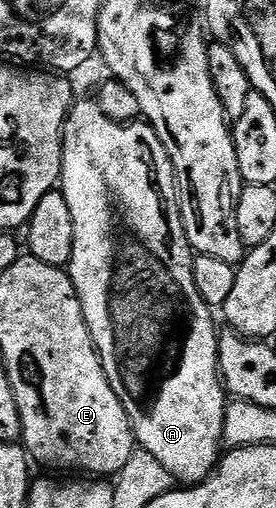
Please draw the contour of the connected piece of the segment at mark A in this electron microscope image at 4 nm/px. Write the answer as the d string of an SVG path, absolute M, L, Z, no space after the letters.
M91 100L91 102L76 101L72 105L71 111L67 114L67 123L63 125L63 172L61 175L61 189L65 196L65 204L69 204L69 212L73 215L73 252L71 253L71 261L69 263L69 273L71 276L71 283L75 285L75 291L79 297L79 303L83 309L83 315L87 321L87 327L91 333L91 338L95 342L95 347L99 353L99 358L103 361L105 368L105 376L109 380L109 384L113 388L113 392L117 392L117 396L121 400L121 404L125 408L125 412L129 416L129 424L131 425L132 432L135 433L135 441L145 452L149 452L149 456L160 462L161 468L165 468L165 472L169 472L172 479L179 484L194 484L197 482L204 482L210 478L215 467L219 465L221 457L221 443L223 442L223 425L225 424L225 416L227 415L227 403L229 395L223 385L223 379L219 372L219 335L220 331L215 330L215 318L213 315L212 307L205 304L205 300L201 300L201 292L197 292L197 284L193 280L193 264L195 258L187 233L183 227L181 220L181 212L179 211L179 183L175 180L175 169L171 163L171 158L165 152L165 148L161 144L161 140L157 136L157 132L146 121L136 120L134 122L115 122L103 109L99 107L98 101Z

